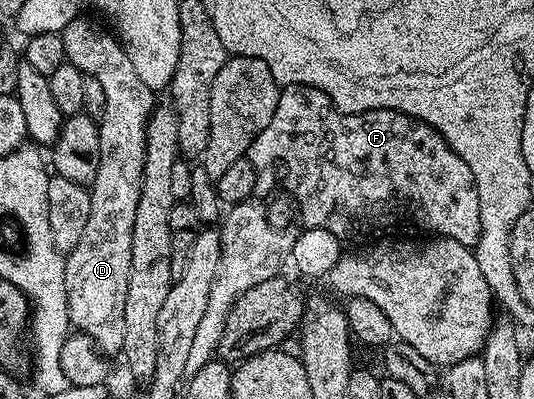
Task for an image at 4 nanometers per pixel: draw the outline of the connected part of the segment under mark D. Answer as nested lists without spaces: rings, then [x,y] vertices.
[[[80,18],[69,22],[61,33],[64,42],[66,63],[77,66],[84,76],[97,78],[105,89],[105,110],[98,121],[99,141],[101,142],[101,163],[97,165],[97,178],[89,185],[91,209],[89,222],[85,222],[85,234],[81,242],[65,256],[65,278],[63,293],[67,296],[67,314],[70,327],[77,332],[89,334],[93,342],[104,354],[122,353],[125,338],[125,294],[129,294],[129,272],[133,262],[133,222],[137,222],[137,202],[141,198],[141,178],[145,166],[145,142],[147,123],[151,111],[157,107],[156,93],[133,70],[129,54],[123,52],[123,45],[106,27]]]

